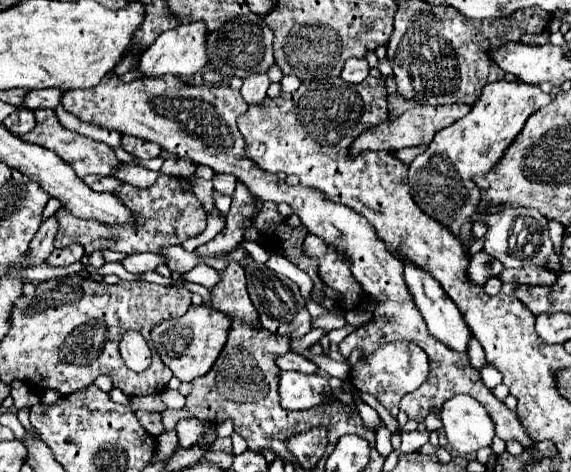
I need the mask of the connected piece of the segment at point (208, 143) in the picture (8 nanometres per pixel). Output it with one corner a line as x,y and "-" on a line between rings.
104,75
104,79
92,89
64,91
62,107
78,119
94,123
98,127
160,143
164,151
182,159
192,159
196,165
208,165
210,169
214,169
214,173
232,173
258,199
272,203
288,203
310,233
322,237
326,243
336,243
336,249
346,253
346,257
352,261
352,275
360,281
362,289
368,295
378,299
374,323
358,327
338,345
338,351
344,357
350,355
346,353
346,345
350,345
350,349
362,347
362,355
368,355
382,347
384,341
412,341
426,351
430,361
430,373
428,379
416,391
404,395
400,403
400,409
406,411
410,419
422,423
426,415
432,413
432,409
438,411
448,399
452,399
452,395
464,393
482,403
482,407
496,423
496,435
502,441
514,439
524,449
534,447
534,441
520,425
516,411
510,411
482,383
480,371
470,365
468,353
448,351
448,347
444,347
444,343
440,343
428,331
424,317
414,305
404,283
402,261
384,247
384,241
376,235
376,231
372,231
372,225
362,215
356,215
350,207
344,207
340,203
328,203
324,195
308,187
282,183
276,175
260,169
256,163
244,157
244,139
236,127
236,119
246,113
248,105
238,89
232,89
230,85
188,85
182,83
182,79
176,75
162,75
160,79
138,79
132,83
120,81
116,75

